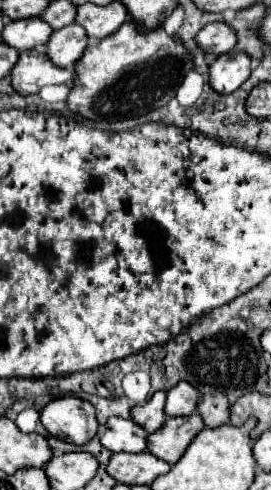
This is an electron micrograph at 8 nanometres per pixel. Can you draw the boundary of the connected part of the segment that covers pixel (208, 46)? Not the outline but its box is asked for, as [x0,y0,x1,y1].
[196,23,236,55]

